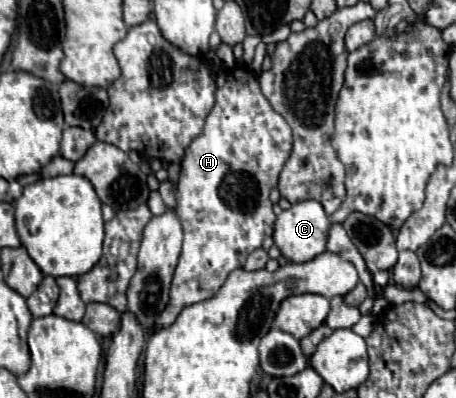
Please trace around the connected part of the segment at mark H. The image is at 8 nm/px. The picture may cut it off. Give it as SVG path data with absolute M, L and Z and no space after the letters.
M241 67L233 69L227 75L225 85L219 87L215 93L215 105L205 119L201 135L197 135L191 141L181 161L181 175L175 195L177 195L177 213L181 217L185 239L173 275L169 303L153 323L153 331L161 327L169 327L185 307L215 297L221 285L225 283L227 275L235 269L241 269L247 255L253 253L253 249L261 247L265 235L273 233L271 225L275 221L275 213L273 213L273 203L269 201L269 191L277 185L277 177L289 155L291 155L291 129L287 121L271 109L253 73Z

